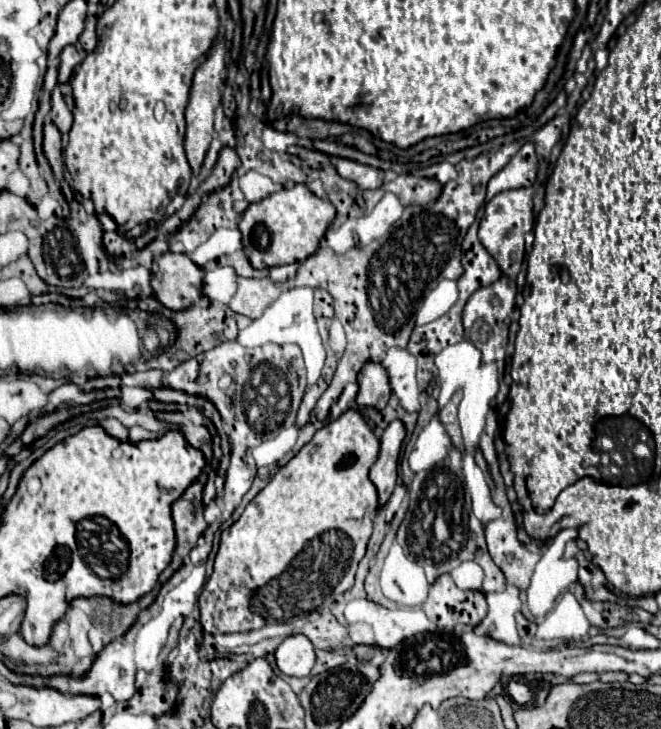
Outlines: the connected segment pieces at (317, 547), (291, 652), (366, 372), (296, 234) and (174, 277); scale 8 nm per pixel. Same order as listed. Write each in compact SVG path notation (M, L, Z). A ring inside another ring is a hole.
M347 411L343 413L339 419L323 425L315 437L301 447L301 451L285 465L281 467L273 479L267 483L265 489L261 489L257 493L257 497L247 505L247 509L243 511L243 515L239 517L239 521L235 521L231 527L227 527L225 531L221 531L221 543L219 543L219 551L217 551L217 559L215 559L215 569L213 575L209 577L209 581L203 587L203 593L199 597L199 623L207 633L245 633L245 631L255 631L255 629L263 629L269 621L271 621L271 611L273 611L273 623L279 621L291 621L295 617L303 617L307 613L313 611L323 611L321 607L325 605L325 609L337 601L337 595L343 595L345 591L349 591L353 587L353 577L355 577L355 569L357 563L365 557L365 547L367 541L371 537L373 531L373 517L375 517L375 505L377 505L377 491L375 485L369 481L369 467L377 461L379 455L379 441L375 437L375 433L369 429L367 421L357 413L357 411ZM307 543L311 543L311 559L295 559L305 547Z
M289 635L275 649L275 661L281 673L305 677L315 665L315 649L305 635Z
M367 363L361 371L359 379L359 393L357 393L357 405L359 407L373 407L381 411L391 397L389 379L385 369L379 363Z
M293 185L291 189L279 189L259 203L251 203L239 221L239 231L243 235L245 253L255 269L275 267L283 263L303 261L315 253L319 239L325 235L327 227L335 219L335 207L329 199L313 195L305 185Z
M163 253L153 267L151 287L157 301L173 311L193 305L203 293L203 273L183 253Z

